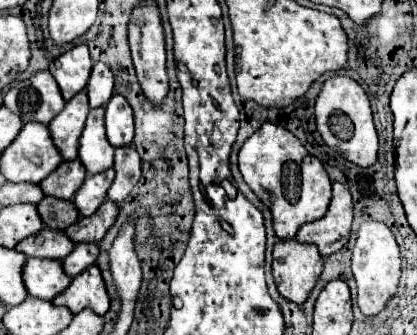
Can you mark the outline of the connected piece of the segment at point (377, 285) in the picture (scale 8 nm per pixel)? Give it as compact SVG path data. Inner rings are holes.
M368 220L360 226L356 244L352 248L352 274L358 286L358 306L364 316L378 314L386 300L394 296L400 278L400 252L394 234L384 222Z

